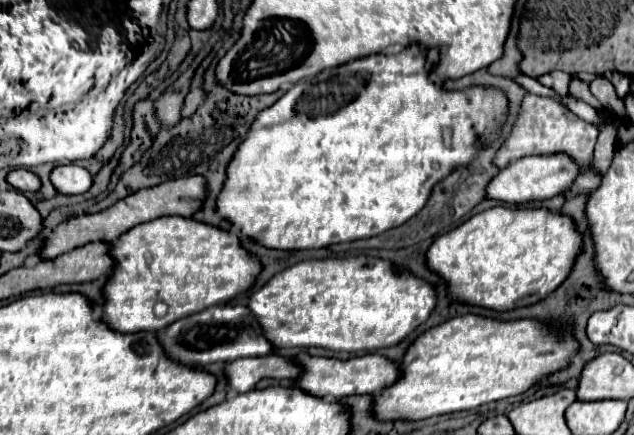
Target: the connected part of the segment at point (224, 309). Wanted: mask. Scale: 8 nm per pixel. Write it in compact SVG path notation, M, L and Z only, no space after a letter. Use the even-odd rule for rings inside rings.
M217 305L179 319L159 335L159 341L163 343L169 357L187 365L209 365L241 357L261 357L269 355L275 349L273 343L265 339L265 331L261 331L257 317L249 311L247 305Z

